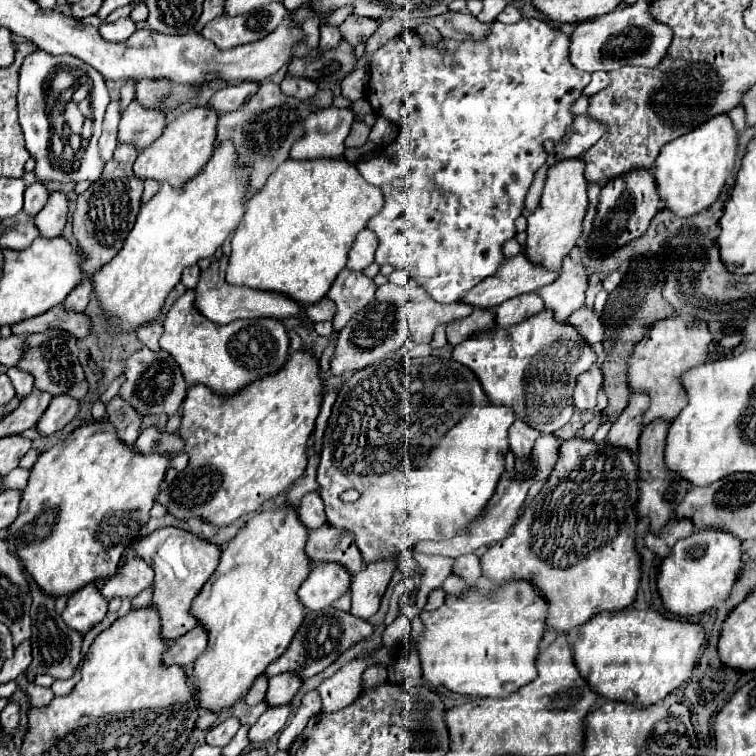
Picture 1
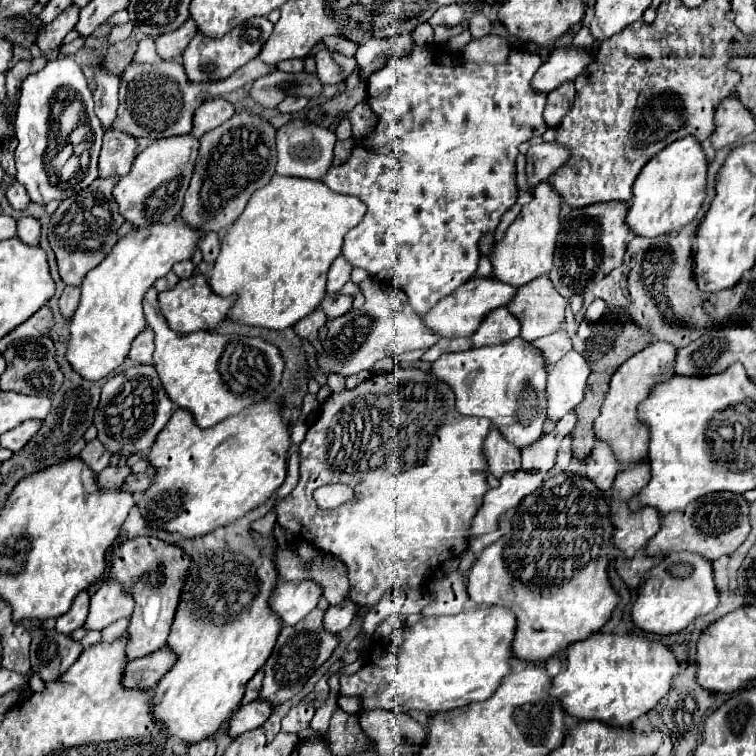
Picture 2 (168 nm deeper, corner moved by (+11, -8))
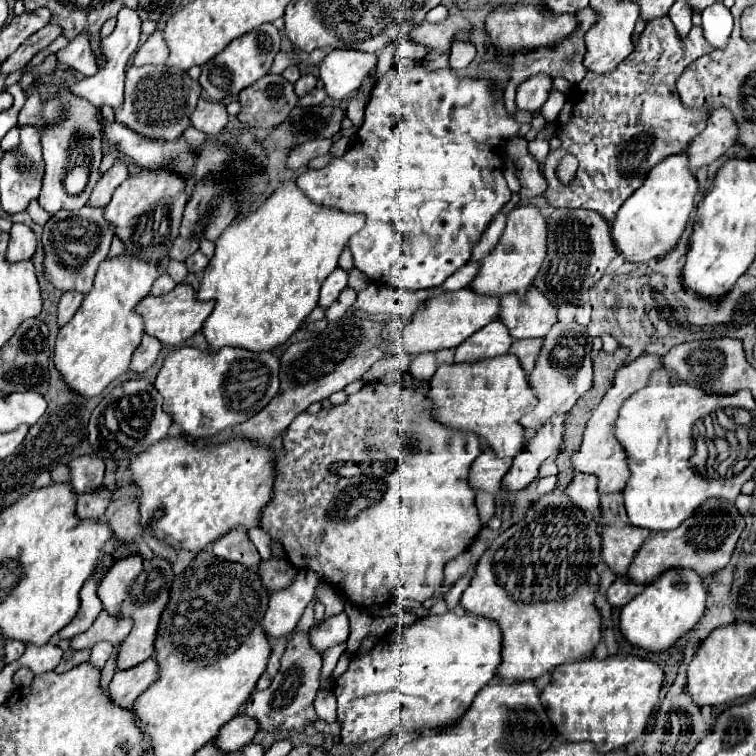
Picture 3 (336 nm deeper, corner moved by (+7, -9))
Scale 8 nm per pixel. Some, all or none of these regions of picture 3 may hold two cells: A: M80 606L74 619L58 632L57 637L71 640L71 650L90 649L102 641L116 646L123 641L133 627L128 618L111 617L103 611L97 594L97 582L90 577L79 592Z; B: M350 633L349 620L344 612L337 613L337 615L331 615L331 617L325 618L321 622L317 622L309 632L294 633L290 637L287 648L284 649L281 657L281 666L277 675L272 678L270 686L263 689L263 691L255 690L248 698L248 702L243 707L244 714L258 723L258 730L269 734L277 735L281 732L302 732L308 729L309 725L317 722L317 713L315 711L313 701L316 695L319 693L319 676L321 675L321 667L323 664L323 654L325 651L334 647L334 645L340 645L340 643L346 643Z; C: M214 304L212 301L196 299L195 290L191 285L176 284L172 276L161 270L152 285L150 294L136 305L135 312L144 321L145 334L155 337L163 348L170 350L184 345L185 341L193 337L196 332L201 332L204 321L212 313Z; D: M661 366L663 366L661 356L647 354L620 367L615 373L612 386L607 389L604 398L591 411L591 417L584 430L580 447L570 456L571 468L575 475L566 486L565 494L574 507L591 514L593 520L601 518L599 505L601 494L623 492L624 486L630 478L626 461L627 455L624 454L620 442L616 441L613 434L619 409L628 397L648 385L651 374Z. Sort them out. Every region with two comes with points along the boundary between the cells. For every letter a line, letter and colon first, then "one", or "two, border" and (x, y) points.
A: two, border (102, 609), (85, 631), (76, 634), (70, 639)
B: two, border (308, 633), (308, 643), (321, 653)
C: two, border (177, 284), (169, 292), (156, 295), (150, 294)
D: two, border (575, 472), (591, 474), (596, 479), (596, 488), (601, 493)

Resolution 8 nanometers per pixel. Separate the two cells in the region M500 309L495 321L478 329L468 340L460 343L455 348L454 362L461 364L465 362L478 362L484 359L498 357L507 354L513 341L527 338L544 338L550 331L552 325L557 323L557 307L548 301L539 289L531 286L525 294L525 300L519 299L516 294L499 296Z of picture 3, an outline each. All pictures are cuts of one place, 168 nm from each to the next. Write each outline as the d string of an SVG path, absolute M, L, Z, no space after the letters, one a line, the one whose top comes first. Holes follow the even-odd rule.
M536 287L528 288L525 300L519 299L516 294L499 296L499 300L497 318L514 340L544 338L557 323L557 307Z
M495 319L455 348L454 362L478 362L507 354L515 341L502 321Z

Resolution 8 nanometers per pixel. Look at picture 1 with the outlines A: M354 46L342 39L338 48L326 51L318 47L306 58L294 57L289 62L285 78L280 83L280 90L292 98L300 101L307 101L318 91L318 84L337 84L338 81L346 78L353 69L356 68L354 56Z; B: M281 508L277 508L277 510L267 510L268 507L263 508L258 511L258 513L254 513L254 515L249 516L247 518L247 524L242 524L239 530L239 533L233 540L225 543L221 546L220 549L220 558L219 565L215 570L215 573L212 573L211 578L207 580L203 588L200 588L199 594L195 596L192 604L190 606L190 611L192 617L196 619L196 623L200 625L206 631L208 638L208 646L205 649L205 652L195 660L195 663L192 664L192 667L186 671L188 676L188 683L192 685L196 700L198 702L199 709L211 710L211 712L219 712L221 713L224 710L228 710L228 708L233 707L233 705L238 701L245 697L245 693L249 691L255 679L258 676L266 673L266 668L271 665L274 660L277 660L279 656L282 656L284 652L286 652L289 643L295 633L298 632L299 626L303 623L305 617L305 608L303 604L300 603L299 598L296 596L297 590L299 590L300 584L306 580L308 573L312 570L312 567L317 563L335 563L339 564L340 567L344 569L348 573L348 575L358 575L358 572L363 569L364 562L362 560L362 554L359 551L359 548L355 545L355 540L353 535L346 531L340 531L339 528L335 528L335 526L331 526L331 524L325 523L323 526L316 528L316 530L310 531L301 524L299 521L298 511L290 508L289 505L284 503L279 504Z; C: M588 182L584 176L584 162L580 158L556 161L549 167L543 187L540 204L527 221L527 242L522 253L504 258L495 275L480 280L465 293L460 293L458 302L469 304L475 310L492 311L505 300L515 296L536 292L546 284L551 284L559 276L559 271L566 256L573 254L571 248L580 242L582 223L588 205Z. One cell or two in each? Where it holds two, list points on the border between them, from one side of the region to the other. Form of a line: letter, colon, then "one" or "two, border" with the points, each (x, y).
A: two, border (286, 75), (304, 77), (317, 85)
B: two, border (309, 530), (303, 545), (303, 553), (312, 566)
C: two, border (521, 253), (533, 263), (539, 264), (548, 270), (558, 271)

